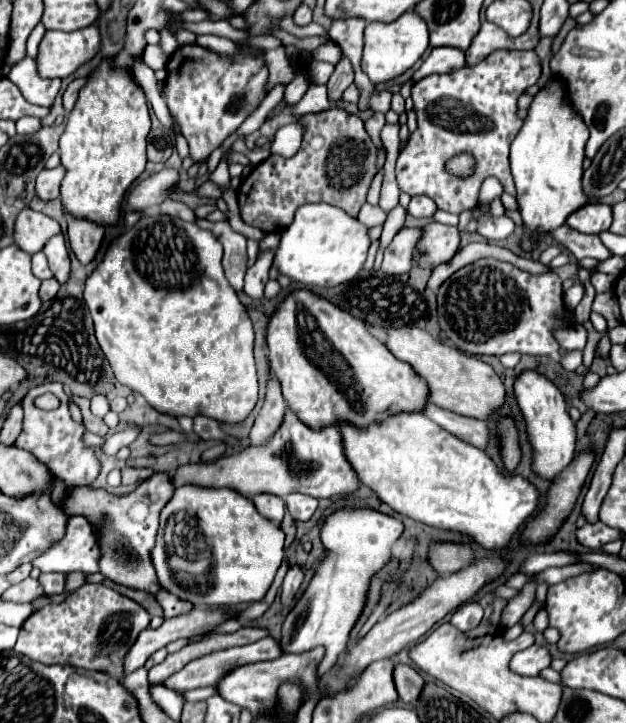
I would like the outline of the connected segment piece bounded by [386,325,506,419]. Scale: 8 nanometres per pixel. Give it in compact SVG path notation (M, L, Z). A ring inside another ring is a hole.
M414 325L396 329L386 327L386 347L394 357L406 361L414 369L414 373L418 373L426 381L430 403L474 419L488 419L488 415L500 411L506 393L502 381L488 363L444 345L442 341L434 339L430 333Z

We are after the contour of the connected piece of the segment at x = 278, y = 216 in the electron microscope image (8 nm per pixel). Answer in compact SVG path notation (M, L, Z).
M330 109L302 115L300 123L304 127L304 137L298 153L290 159L270 155L252 169L238 189L242 221L260 227L264 233L272 233L276 227L284 231L292 223L296 209L304 203L324 201L356 217L366 203L366 191L376 175L376 147L358 115Z

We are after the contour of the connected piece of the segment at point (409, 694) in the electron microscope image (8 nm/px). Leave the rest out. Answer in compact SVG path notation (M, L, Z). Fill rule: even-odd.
M408 665L394 667L394 683L396 683L398 695L404 703L414 703L424 689L424 679L420 677L418 671L414 671Z

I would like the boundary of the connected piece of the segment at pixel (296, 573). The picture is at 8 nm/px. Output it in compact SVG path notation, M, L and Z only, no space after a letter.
M298 563L292 565L284 577L284 583L282 583L282 603L284 605L292 603L298 587L302 585L302 579L304 579L304 569Z

